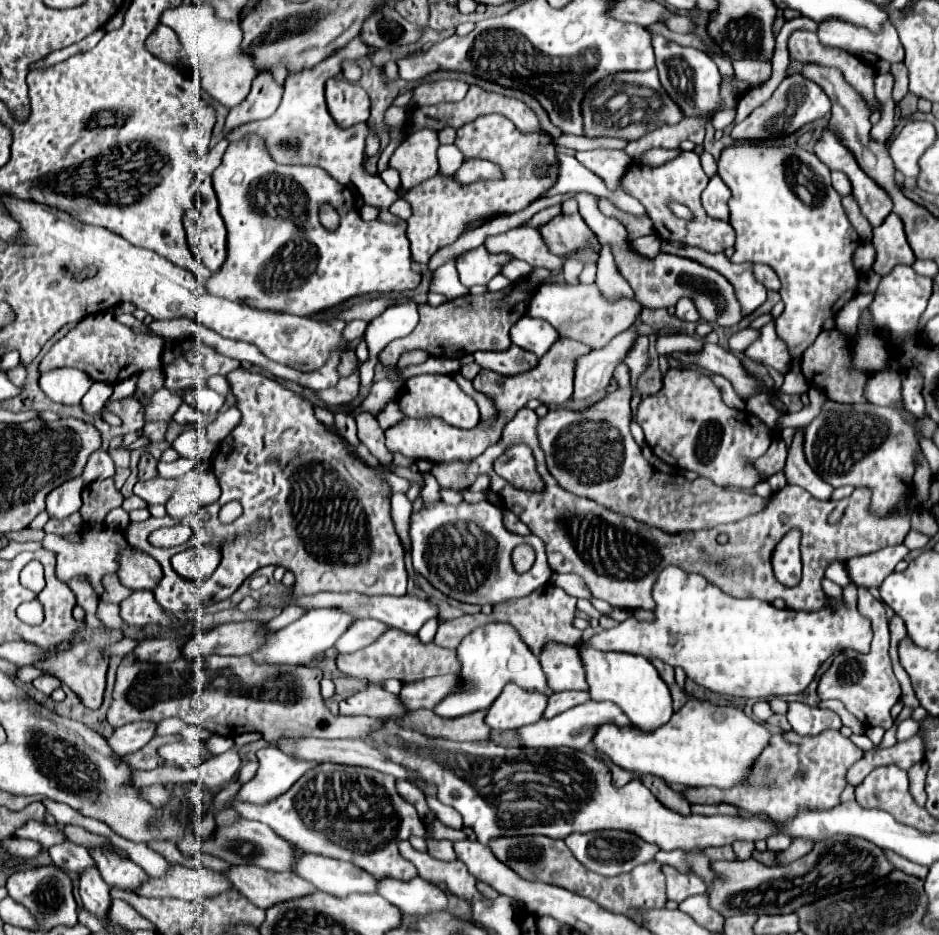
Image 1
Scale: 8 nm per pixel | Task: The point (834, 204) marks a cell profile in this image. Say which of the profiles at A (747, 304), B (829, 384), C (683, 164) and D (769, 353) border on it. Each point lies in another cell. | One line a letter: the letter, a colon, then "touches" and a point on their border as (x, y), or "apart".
A: touches (739, 263)
B: touches (810, 345)
C: touches (733, 233)
D: touches (783, 341)

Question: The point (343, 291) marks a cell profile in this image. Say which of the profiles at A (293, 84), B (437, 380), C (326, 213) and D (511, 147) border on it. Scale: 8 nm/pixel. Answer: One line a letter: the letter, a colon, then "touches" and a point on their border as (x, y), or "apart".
A: touches (292, 164)
B: apart
C: touches (336, 212)
D: touches (409, 241)

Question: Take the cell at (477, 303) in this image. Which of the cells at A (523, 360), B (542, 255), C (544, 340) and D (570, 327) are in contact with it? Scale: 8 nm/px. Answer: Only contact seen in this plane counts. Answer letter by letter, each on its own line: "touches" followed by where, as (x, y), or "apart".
A: touches (492, 350)
B: touches (545, 268)
C: touches (511, 326)
D: touches (532, 296)

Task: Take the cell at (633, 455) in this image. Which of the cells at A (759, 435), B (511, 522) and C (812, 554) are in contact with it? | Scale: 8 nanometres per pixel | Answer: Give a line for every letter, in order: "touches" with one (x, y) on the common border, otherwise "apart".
A: touches (724, 485)
B: apart
C: touches (623, 514)

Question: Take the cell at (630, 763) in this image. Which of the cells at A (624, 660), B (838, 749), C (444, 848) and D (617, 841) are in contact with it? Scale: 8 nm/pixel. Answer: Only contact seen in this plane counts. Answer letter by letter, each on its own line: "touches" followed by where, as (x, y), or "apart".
A: touches (655, 728)
B: touches (746, 776)
C: apart
D: apart

